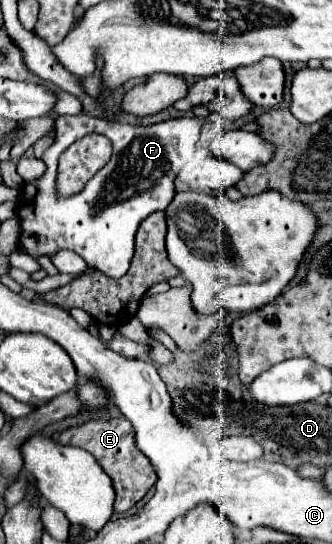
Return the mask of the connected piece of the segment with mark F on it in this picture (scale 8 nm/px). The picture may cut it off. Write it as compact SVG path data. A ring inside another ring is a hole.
M83 113L77 117L57 117L55 141L41 155L47 169L43 177L33 181L37 191L31 191L29 183L23 185L17 203L17 215L21 221L21 249L33 259L51 259L57 255L57 251L69 249L81 255L89 267L115 279L123 277L133 257L139 223L151 213L163 211L171 203L175 195L173 179L193 157L199 133L201 119L197 117L169 119L149 127L109 123ZM89 133L105 135L113 143L113 157L101 171L93 175L91 181L87 181L81 193L61 201L55 189L57 159L71 143Z

